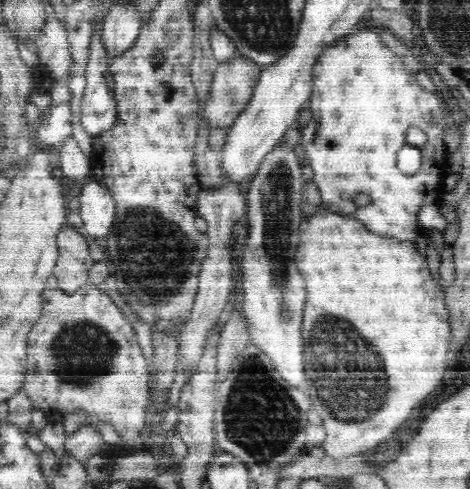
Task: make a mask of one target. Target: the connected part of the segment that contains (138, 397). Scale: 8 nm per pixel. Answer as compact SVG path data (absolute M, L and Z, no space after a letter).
M86 283L75 292L44 289L41 293L41 312L26 336L27 368L20 391L26 395L34 409L40 408L48 422L63 422L63 415L83 408L88 419L115 427L119 437L129 442L143 439L150 403L150 369L136 331L126 315L105 291L96 284Z

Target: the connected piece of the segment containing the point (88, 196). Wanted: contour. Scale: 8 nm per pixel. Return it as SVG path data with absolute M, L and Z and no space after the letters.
M92 180L85 184L79 196L79 214L82 218L82 233L95 241L102 241L110 234L116 216L116 201L110 190Z

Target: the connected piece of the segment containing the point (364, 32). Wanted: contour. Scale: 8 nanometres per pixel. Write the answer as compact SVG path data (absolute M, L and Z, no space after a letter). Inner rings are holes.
M372 28L359 29L343 36L328 46L313 64L312 92L308 100L312 117L306 127L300 128L301 146L306 154L304 161L314 171L312 182L321 197L322 208L362 222L370 232L392 238L396 242L416 244L416 240L427 238L429 244L435 244L432 237L443 233L422 228L418 212L430 204L442 206L451 194L444 184L444 180L448 178L446 175L451 173L451 152L443 139L448 134L448 126L444 122L441 98L422 88L415 76L404 76L402 58L386 47L383 38L372 32ZM432 117L439 119L438 126L431 123ZM410 128L420 128L426 134L426 143L422 146L422 166L416 174L404 174L396 164L396 154L408 144L406 134ZM359 193L370 196L370 204L355 205L351 197Z

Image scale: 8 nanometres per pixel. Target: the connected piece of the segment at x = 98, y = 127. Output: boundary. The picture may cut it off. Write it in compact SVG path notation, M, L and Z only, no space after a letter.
M99 33L93 38L92 48L89 54L89 61L85 68L87 83L82 98L80 98L80 127L88 134L99 135L112 130L118 124L118 107L111 83L104 76L110 64L106 63L106 53L102 49L102 43L98 39Z

